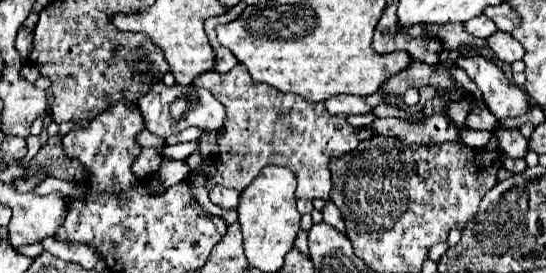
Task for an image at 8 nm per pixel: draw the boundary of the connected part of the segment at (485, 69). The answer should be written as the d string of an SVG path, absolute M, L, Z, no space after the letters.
M466 54L464 60L456 60L456 66L460 66L472 82L476 82L476 86L482 90L490 114L494 114L498 120L518 118L530 110L530 102L524 90L508 80L494 62L482 56Z

